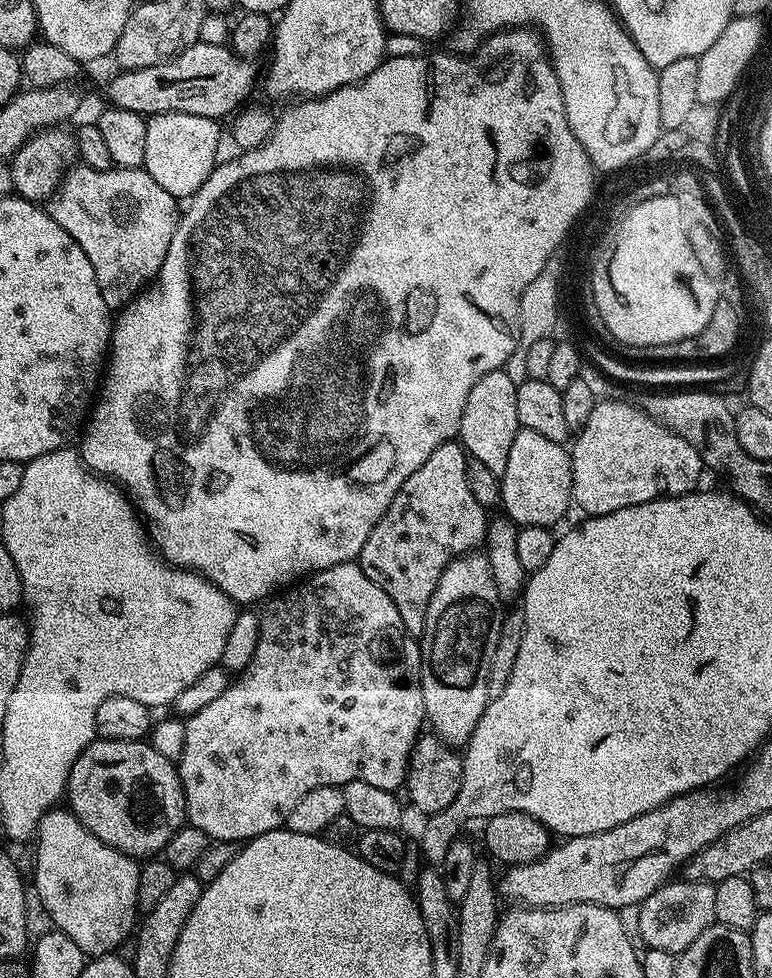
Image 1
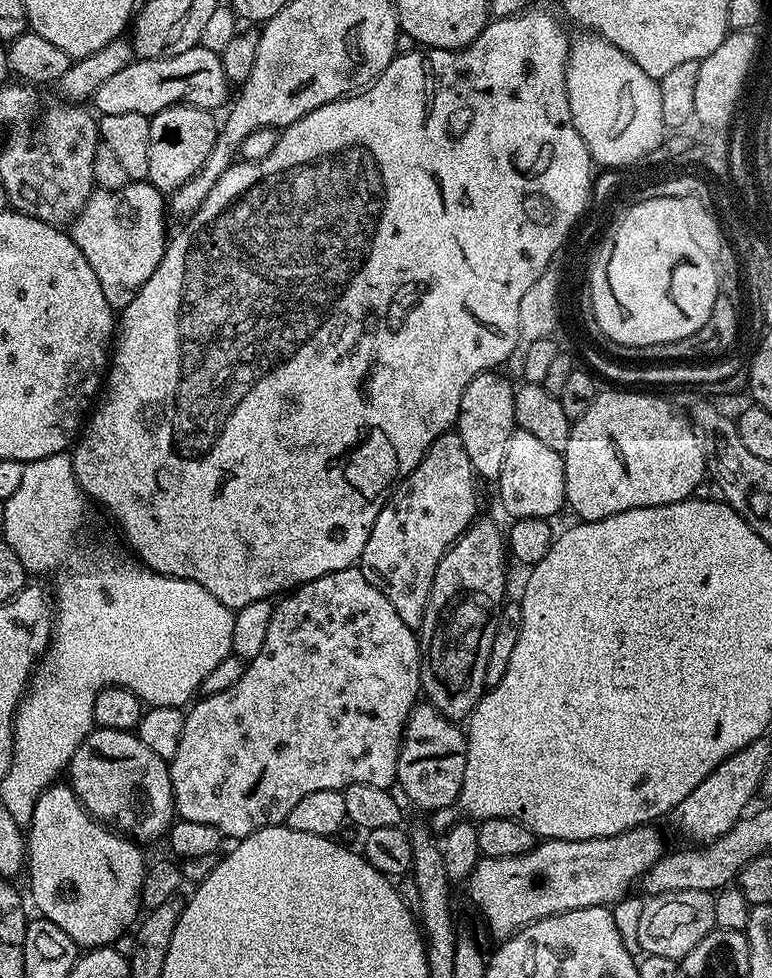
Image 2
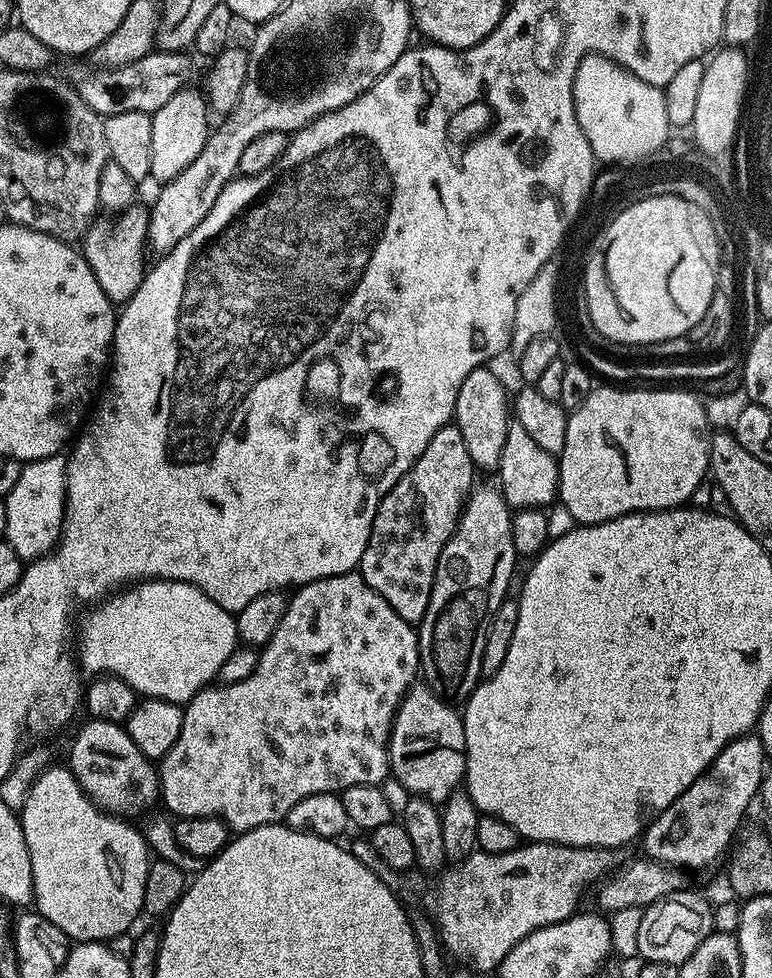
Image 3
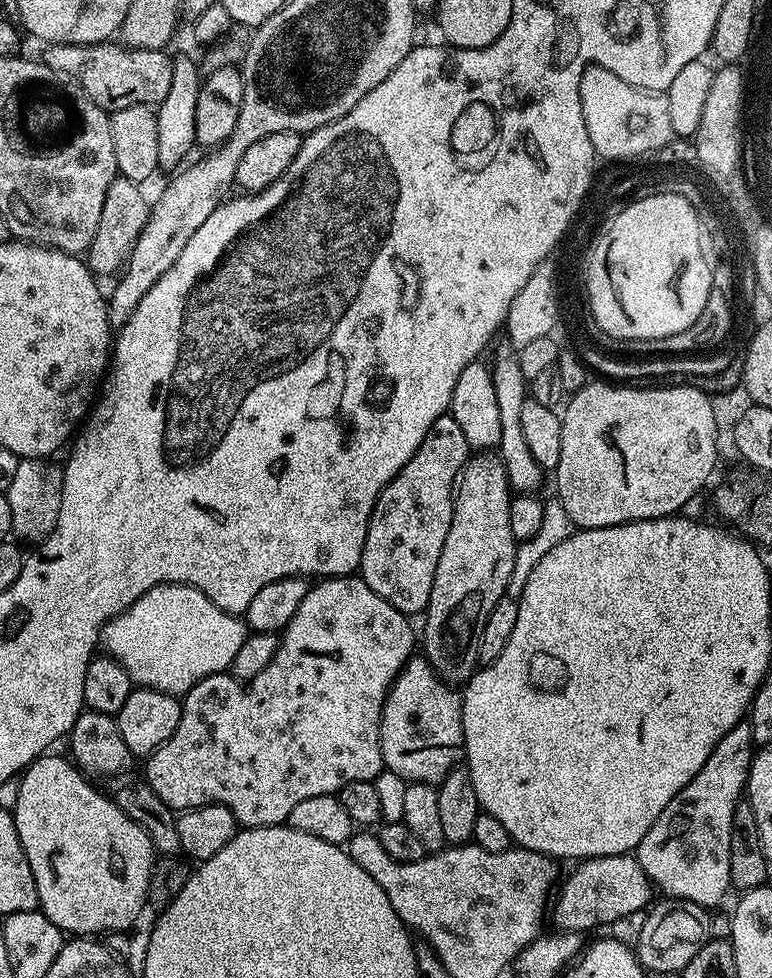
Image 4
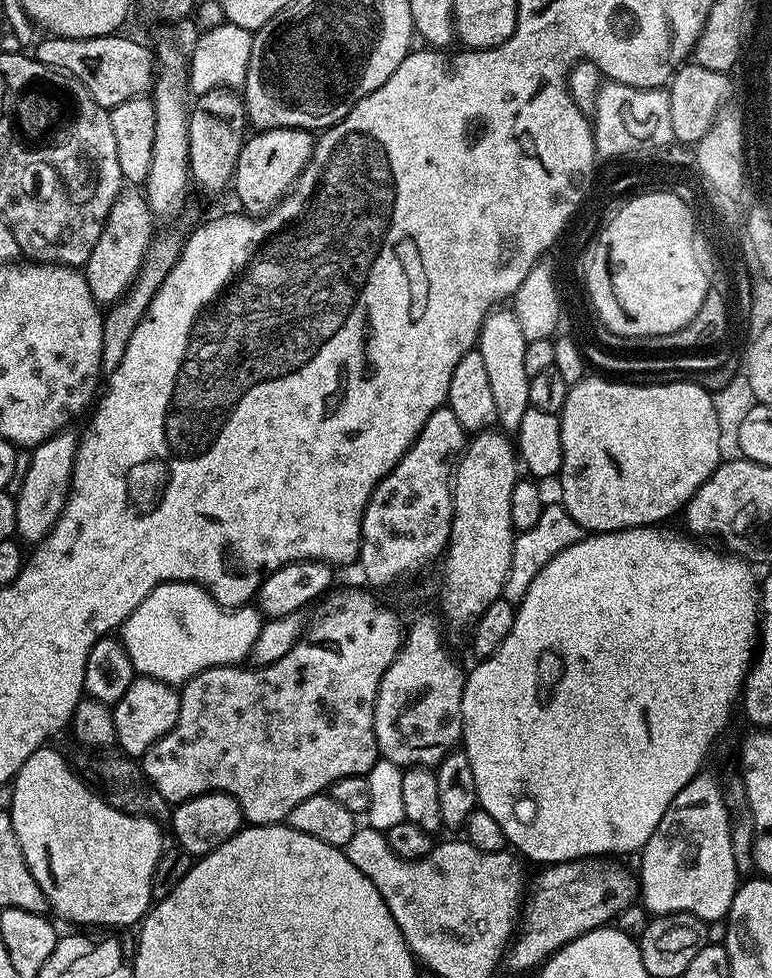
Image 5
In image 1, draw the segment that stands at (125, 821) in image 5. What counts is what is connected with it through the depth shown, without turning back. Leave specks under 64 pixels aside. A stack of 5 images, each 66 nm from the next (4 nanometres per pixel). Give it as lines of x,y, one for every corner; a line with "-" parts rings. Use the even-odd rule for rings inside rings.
60,806
40,819
35,844
36,892
41,906
56,923
53,925
74,938
85,957
115,953
133,935
138,924
136,899
140,864
94,838
74,813

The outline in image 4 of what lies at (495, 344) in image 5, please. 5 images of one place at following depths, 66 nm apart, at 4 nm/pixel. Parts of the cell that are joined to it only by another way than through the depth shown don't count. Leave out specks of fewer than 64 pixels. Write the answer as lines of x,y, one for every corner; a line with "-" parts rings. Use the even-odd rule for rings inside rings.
508,352
498,353
496,364
491,365
494,394
498,394
498,418
502,422
498,455
504,461
509,489
520,494
532,494
543,482
546,472
538,466
538,462
534,462
534,454
530,454
530,446
526,446
526,437
522,434
522,406
530,398
530,384
522,374
522,366
518,366
516,355

